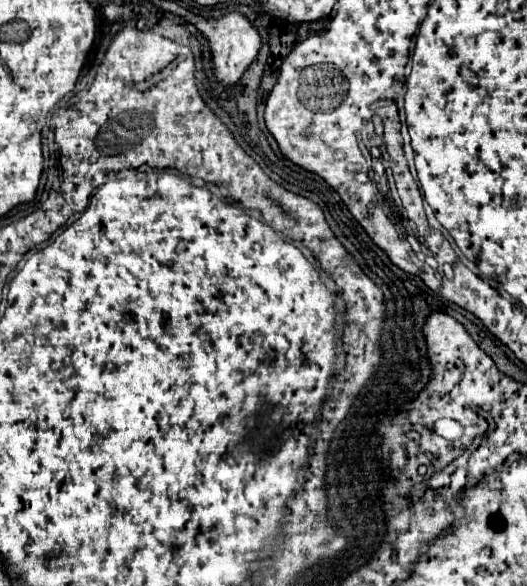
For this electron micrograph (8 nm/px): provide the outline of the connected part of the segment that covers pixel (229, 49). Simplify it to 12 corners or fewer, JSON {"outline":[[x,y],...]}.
{"outline":[[240,13],[204,21],[218,83],[236,85],[260,51]]}

